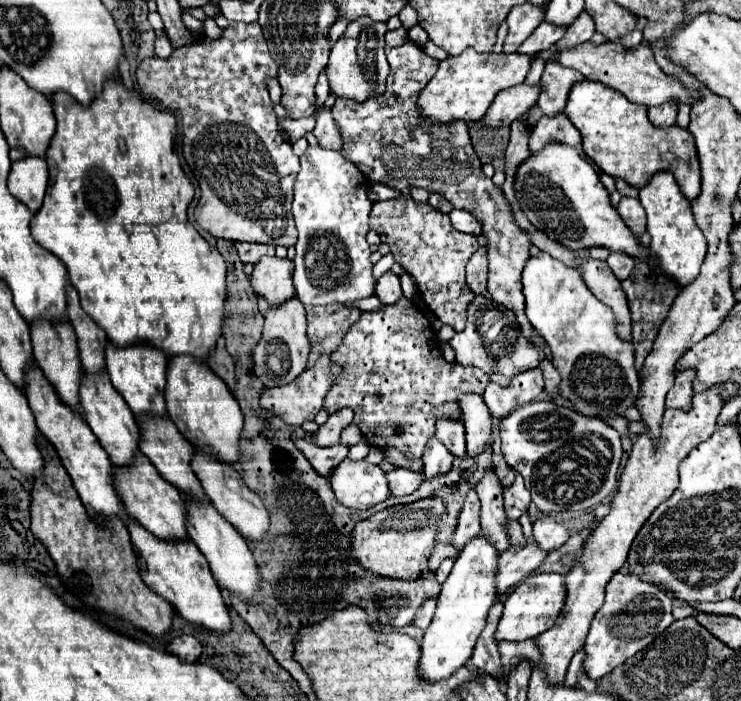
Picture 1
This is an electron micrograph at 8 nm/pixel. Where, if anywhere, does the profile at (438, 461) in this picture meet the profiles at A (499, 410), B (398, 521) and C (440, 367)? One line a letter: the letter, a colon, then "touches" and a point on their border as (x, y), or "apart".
A: apart
B: apart
C: touches (425, 446)

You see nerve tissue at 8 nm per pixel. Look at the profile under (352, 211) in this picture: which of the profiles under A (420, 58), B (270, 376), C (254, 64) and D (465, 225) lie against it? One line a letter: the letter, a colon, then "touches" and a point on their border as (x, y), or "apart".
A: touches (356, 165)
B: touches (300, 300)
C: touches (292, 201)
D: apart

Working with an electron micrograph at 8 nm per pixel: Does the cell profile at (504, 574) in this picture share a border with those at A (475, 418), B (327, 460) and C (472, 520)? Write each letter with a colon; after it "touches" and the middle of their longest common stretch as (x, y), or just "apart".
A: apart
B: apart
C: apart

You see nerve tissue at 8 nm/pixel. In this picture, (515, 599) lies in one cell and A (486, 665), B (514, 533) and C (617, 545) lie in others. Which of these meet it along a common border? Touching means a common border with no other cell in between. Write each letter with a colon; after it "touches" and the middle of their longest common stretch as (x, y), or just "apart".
A: touches (497, 623)
B: apart
C: touches (559, 611)

